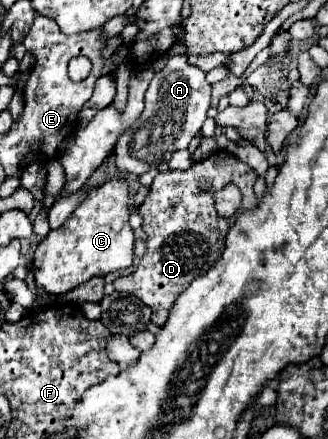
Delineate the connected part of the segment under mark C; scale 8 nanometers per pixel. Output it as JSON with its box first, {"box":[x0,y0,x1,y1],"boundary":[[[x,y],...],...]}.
{"box":[32,179,136,293],"boundary":[[[110,179],[94,187],[74,213],[58,227],[50,231],[46,239],[36,247],[32,273],[38,287],[48,293],[66,293],[88,279],[108,275],[116,269],[126,269],[134,263],[136,237],[128,223],[130,217],[130,187],[126,179]]]}

